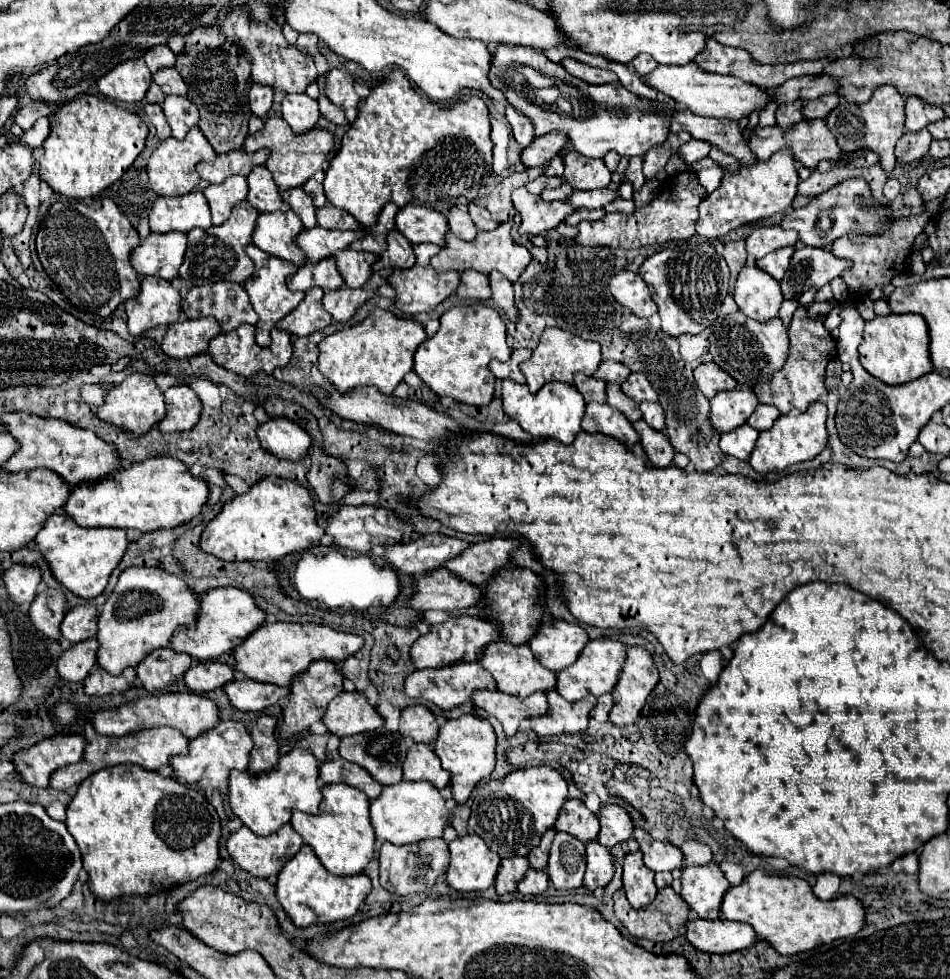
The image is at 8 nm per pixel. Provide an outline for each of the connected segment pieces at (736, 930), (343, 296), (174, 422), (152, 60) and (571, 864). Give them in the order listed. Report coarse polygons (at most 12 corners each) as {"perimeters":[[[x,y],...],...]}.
{"perimeters":[[[691,920],[685,936],[697,950],[737,952],[759,942],[749,924]],[[377,272],[361,288],[341,286],[323,296],[325,310],[339,322],[377,292]],[[189,386],[167,388],[161,432],[187,432],[201,402]],[[167,44],[151,46],[145,58],[151,72],[175,66]],[[557,832],[547,874],[557,890],[579,888],[585,846]]]}

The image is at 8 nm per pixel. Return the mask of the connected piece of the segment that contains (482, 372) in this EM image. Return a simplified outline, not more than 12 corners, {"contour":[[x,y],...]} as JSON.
{"contour":[[485,304],[453,306],[415,352],[437,394],[493,400],[491,360],[509,360],[505,324]]}

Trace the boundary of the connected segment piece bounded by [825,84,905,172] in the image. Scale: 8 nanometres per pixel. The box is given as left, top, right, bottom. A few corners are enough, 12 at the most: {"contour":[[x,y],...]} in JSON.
{"contour":[[885,84],[841,100],[825,124],[845,152],[869,148],[891,172],[905,130],[903,96]]}

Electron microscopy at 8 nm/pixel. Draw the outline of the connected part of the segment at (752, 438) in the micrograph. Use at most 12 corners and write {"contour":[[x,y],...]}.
{"contour":[[741,424],[721,434],[725,454],[747,460],[755,448],[757,430]]}

